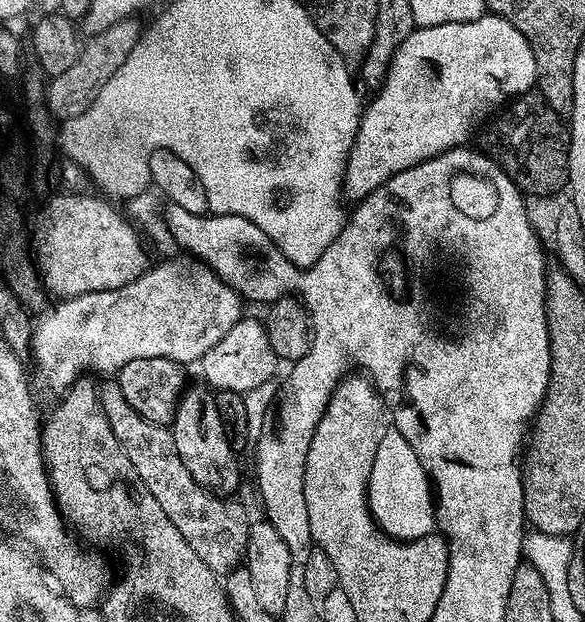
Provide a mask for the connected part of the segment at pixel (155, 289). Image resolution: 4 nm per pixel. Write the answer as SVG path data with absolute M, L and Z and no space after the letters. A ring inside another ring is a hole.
M179 255L171 262L156 267L155 270L154 267L147 269L145 274L132 280L132 284L124 284L124 288L88 292L75 298L67 298L59 301L55 310L47 309L41 315L43 318L37 319L28 350L31 355L34 353L32 386L39 399L61 399L72 383L77 378L83 377L86 371L95 370L95 372L90 372L95 375L114 376L124 368L124 364L128 364L131 360L167 358L183 364L197 363L208 351L216 348L216 344L220 344L224 336L228 336L230 330L198 328L198 292L208 294L208 290L216 284L218 275L195 256Z

